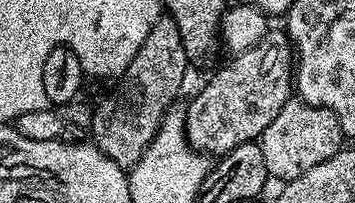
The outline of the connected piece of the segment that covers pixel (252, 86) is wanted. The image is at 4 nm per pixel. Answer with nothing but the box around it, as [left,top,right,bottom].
[185,30,293,157]

